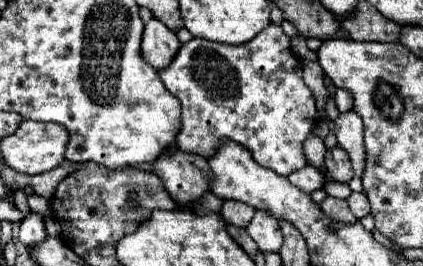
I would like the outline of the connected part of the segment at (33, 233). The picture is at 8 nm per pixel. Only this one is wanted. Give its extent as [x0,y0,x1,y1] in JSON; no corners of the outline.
[18,213,46,247]

